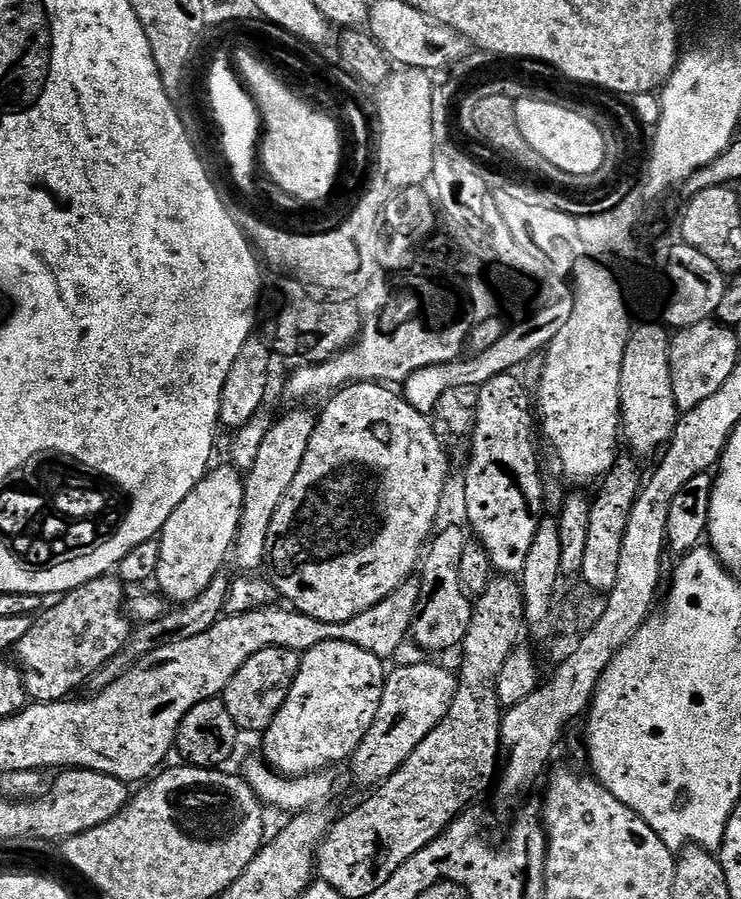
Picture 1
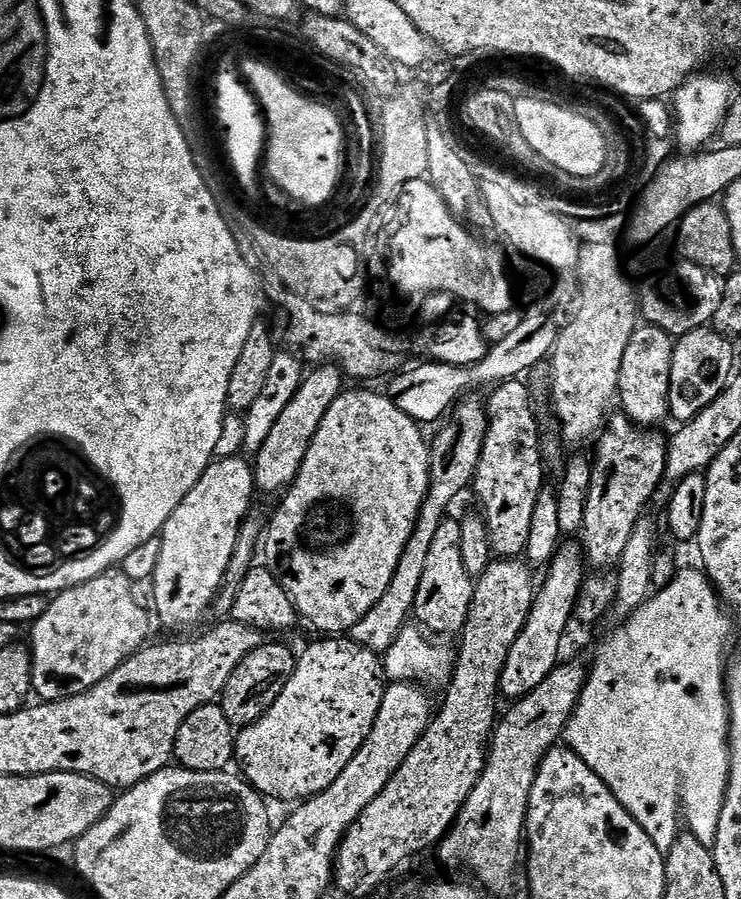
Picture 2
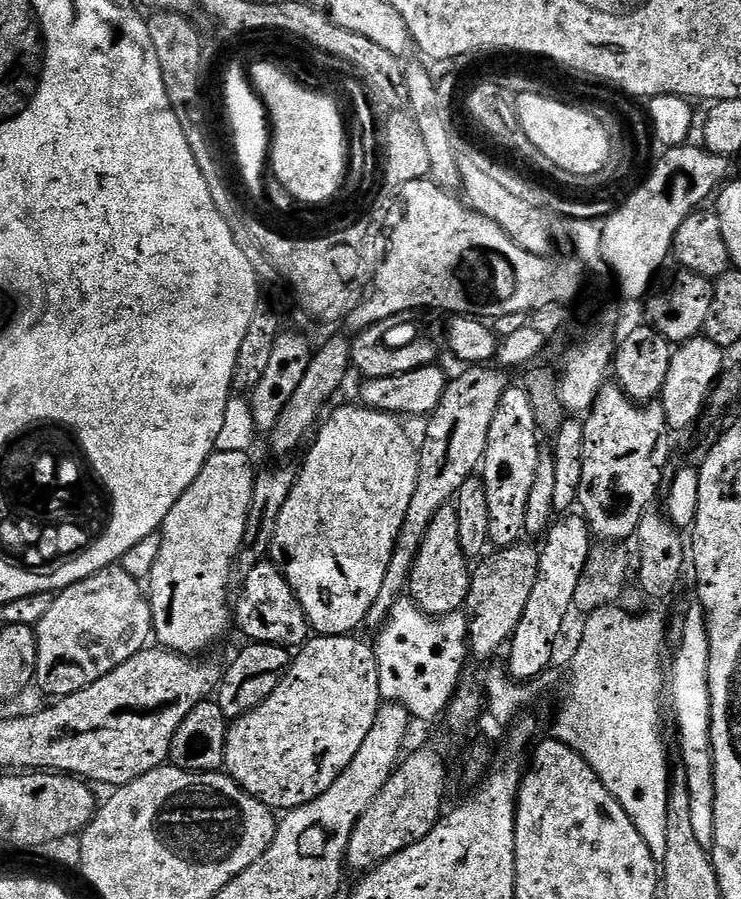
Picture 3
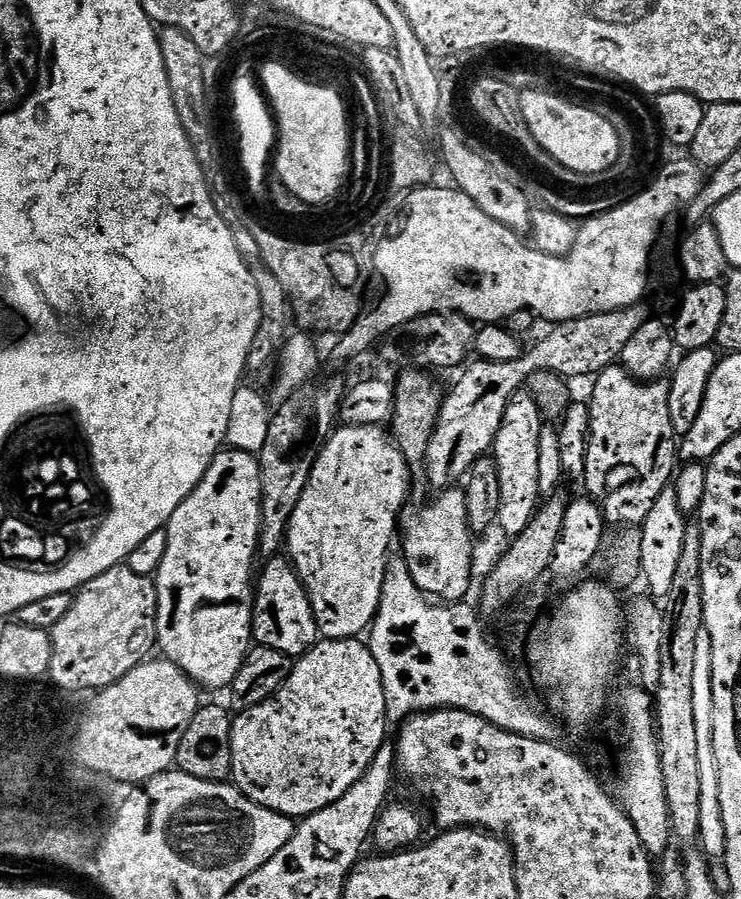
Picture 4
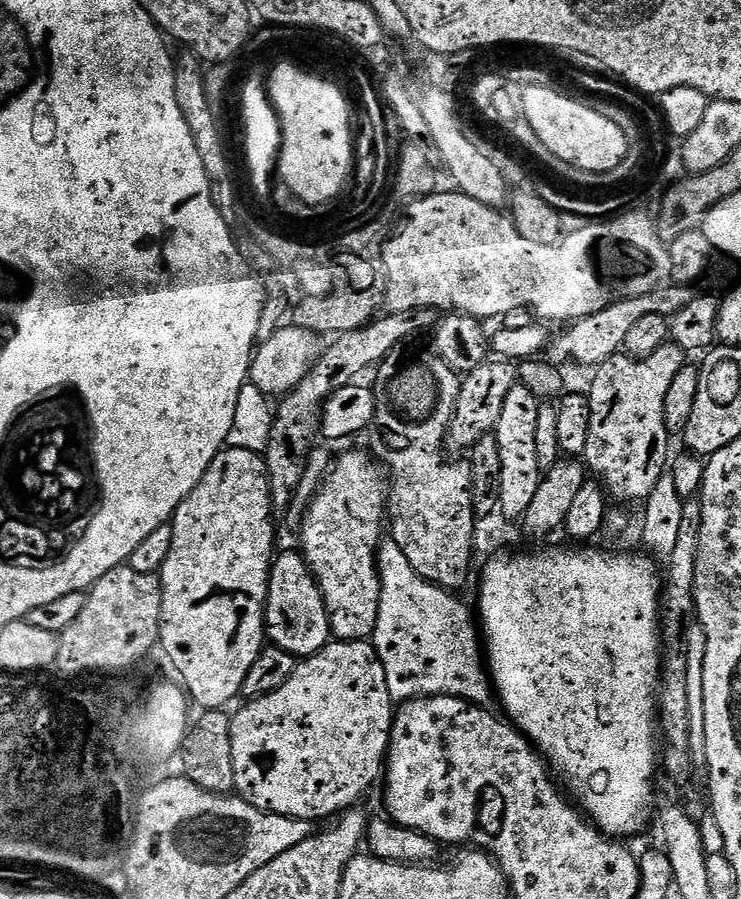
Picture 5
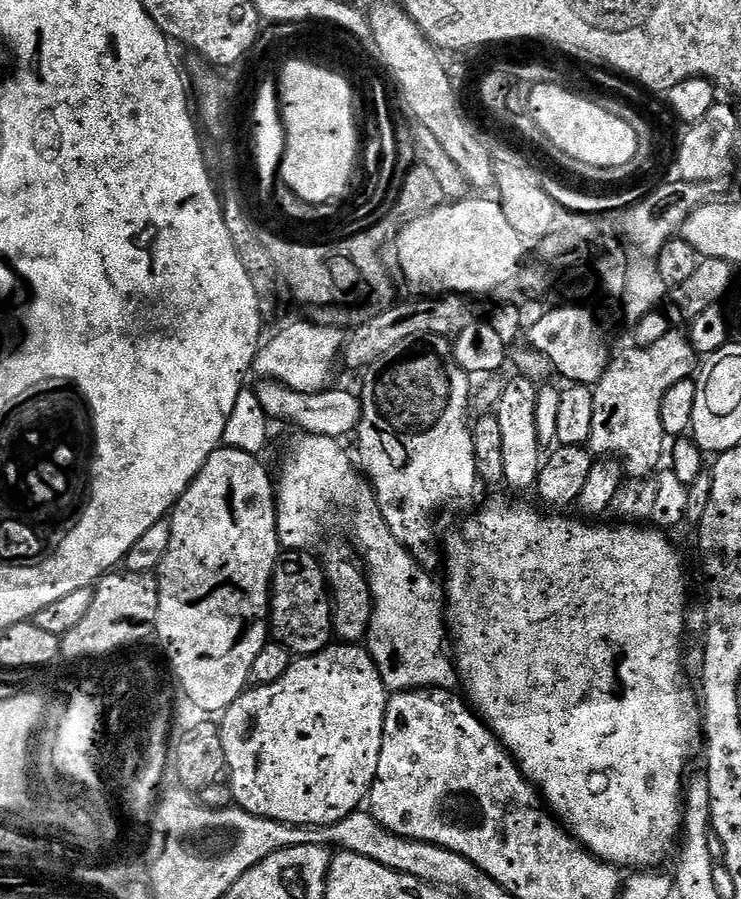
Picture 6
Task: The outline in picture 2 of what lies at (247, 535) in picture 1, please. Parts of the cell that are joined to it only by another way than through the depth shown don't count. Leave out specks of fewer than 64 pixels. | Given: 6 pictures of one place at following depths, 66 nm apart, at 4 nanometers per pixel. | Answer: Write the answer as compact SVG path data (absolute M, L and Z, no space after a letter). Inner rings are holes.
M321 363L313 367L303 377L294 398L286 405L286 410L278 417L278 422L271 427L270 434L266 437L261 448L254 453L252 464L252 478L257 493L277 492L283 493L296 481L298 470L306 458L306 450L310 450L310 442L314 442L314 434L318 434L318 426L322 426L322 418L326 410L335 402L340 393L345 391L346 380L335 363Z

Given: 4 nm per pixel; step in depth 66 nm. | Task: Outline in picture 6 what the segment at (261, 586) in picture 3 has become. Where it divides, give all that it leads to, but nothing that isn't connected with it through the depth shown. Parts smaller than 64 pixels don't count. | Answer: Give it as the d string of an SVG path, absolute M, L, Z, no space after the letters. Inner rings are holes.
M288 550L276 562L270 593L270 632L297 657L313 656L334 640L332 597L323 563L308 550Z

